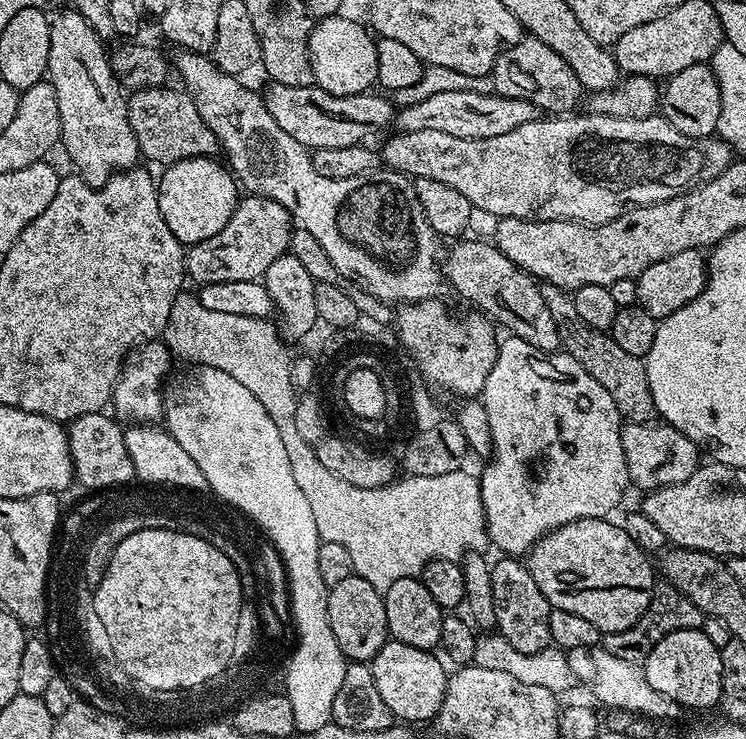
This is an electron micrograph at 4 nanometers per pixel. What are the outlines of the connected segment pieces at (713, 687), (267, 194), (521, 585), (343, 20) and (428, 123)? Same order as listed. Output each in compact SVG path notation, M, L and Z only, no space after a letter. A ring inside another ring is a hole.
M699 628L678 630L663 636L642 661L642 671L646 674L646 682L650 682L658 694L666 694L666 698L684 710L712 708L724 696L720 650Z
M180 50L175 54L177 56L176 60L174 56L174 72L175 75L176 72L180 75L181 82L179 81L179 83L182 85L183 91L187 92L188 97L194 102L194 106L198 106L198 114L202 114L202 122L206 122L206 126L210 126L210 130L216 135L217 145L222 149L222 152L228 155L228 160L226 159L227 167L245 193L278 202L278 206L285 208L288 211L288 215L292 217L293 221L303 231L314 234L314 238L318 238L318 246L322 246L322 250L326 250L326 254L330 254L330 262L334 262L337 270L343 272L345 277L359 282L363 287L367 288L371 296L377 296L385 304L389 306L414 304L418 300L430 300L441 295L442 268L438 263L438 252L436 256L438 237L436 231L430 226L430 222L426 222L426 214L418 202L413 181L409 177L405 176L403 172L393 172L387 167L380 166L366 174L358 174L358 178L322 178L322 174L318 174L318 170L314 170L312 165L312 152L302 147L298 142L294 142L294 138L290 138L290 134L286 134L286 130L282 130L282 126L278 126L278 122L274 122L274 118L270 118L270 110L266 110L264 97L259 91L251 92L243 84L245 82L243 79L226 74L205 53Z
M500 558L497 564L493 563L491 565L491 569L492 611L499 635L504 636L506 642L510 642L510 646L514 646L514 650L518 650L522 654L538 654L542 649L549 647L552 644L552 639L550 638L550 614L553 607L548 603L546 594L542 594L542 590L538 590L538 582L534 582L527 563L516 558Z
M345 14L317 19L308 35L308 57L315 87L335 96L358 96L376 84L378 56L373 33Z
M446 90L443 94L434 94L430 98L422 98L422 102L405 104L395 113L395 131L413 132L414 130L439 130L441 134L454 134L454 138L494 138L498 134L510 134L510 130L518 130L526 122L537 119L538 110L529 100L519 100L509 96L498 96L492 92L474 92L472 90Z

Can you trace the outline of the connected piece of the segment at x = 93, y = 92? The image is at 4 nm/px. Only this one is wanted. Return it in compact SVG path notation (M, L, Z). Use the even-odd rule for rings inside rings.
M67 11L53 15L48 21L50 56L46 80L52 84L54 98L58 100L60 144L68 151L78 175L98 189L116 173L133 167L141 159L140 147L134 138L134 130L130 130L128 106L125 97L120 97L122 85L112 73L105 41L82 14Z

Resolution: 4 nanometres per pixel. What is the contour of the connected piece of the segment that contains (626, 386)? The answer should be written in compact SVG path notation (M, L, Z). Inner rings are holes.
M541 283L540 289L542 298L546 298L546 306L554 317L560 348L572 356L574 362L578 362L582 370L586 370L586 374L594 378L594 382L600 383L610 393L623 421L631 424L651 423L658 413L649 386L647 363L641 357L622 350L608 332L599 332L586 326L586 322L578 318L578 310L574 310L572 297L565 289L546 283Z

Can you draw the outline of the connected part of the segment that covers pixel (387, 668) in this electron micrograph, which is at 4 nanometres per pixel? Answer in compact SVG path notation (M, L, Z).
M389 639L388 643L382 646L382 650L378 650L378 654L372 657L370 667L374 686L378 686L378 694L382 694L382 702L390 706L393 717L397 721L431 721L440 713L449 673L444 672L446 668L439 655Z

